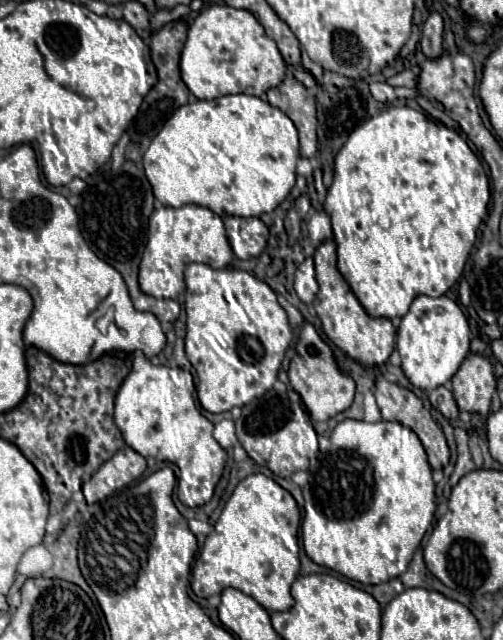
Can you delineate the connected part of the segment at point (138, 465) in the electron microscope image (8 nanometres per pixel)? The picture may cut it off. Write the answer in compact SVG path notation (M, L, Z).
M129 446L119 448L113 458L109 458L90 480L82 486L82 492L88 504L93 504L113 494L115 490L125 488L145 472L147 464L141 454Z

